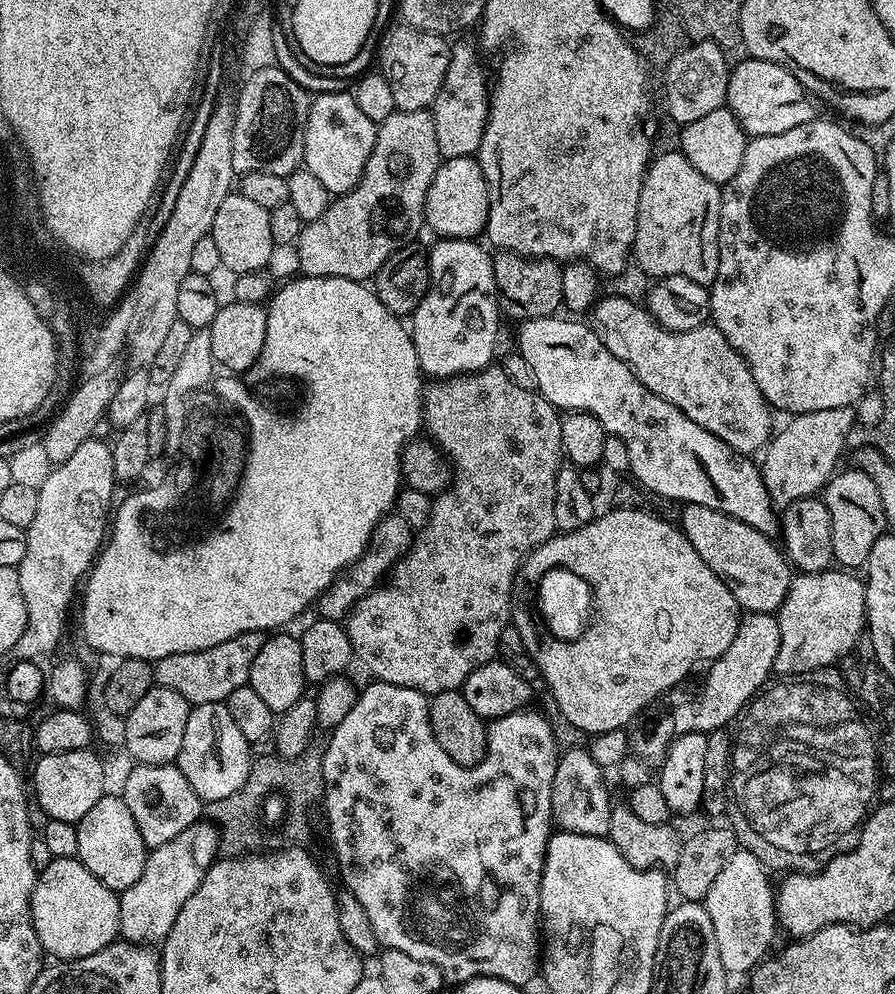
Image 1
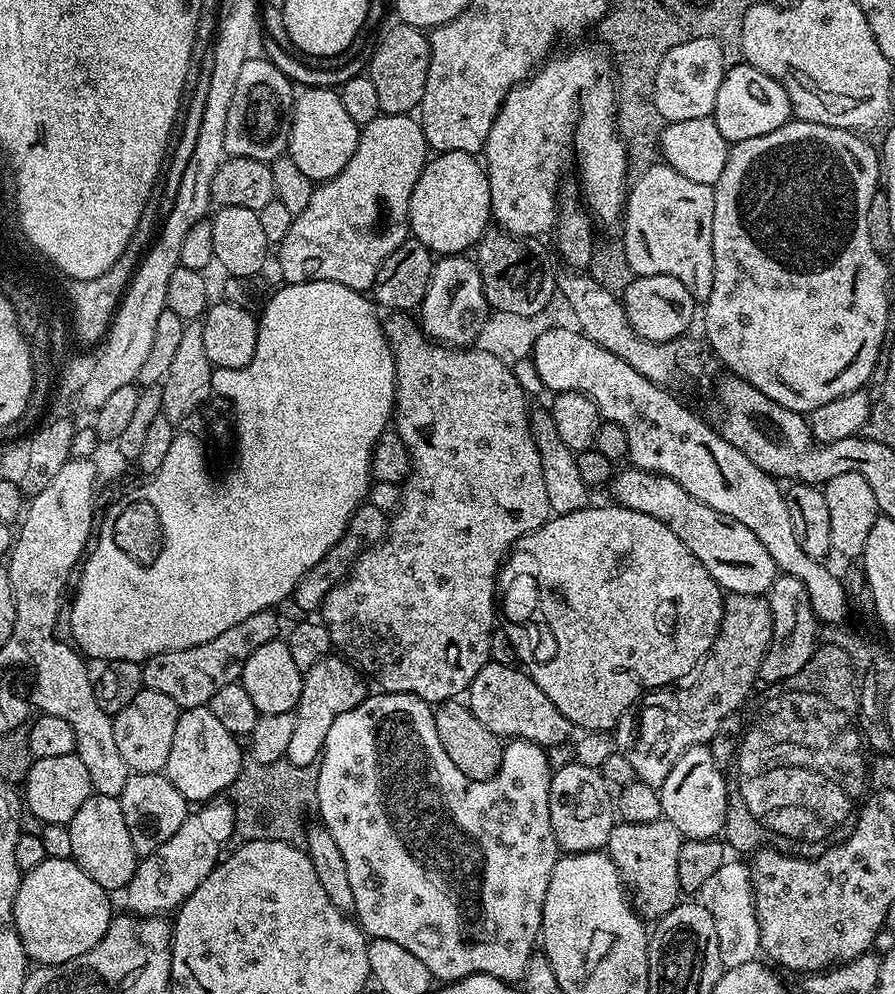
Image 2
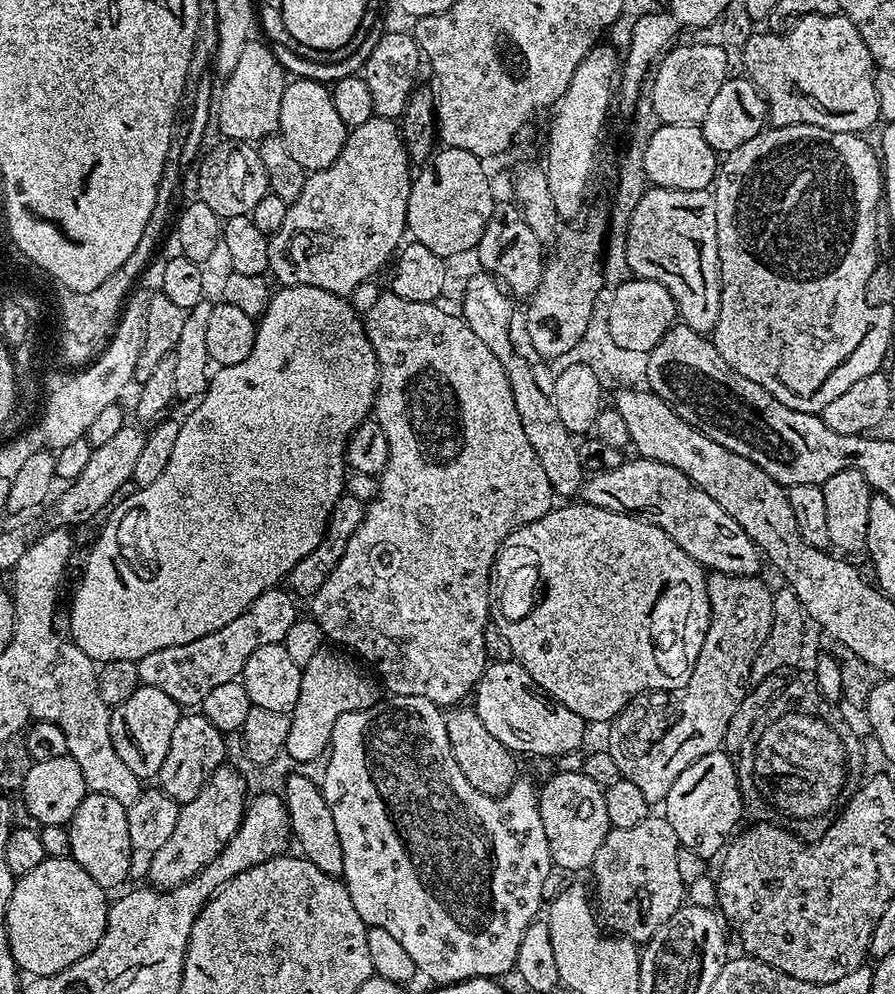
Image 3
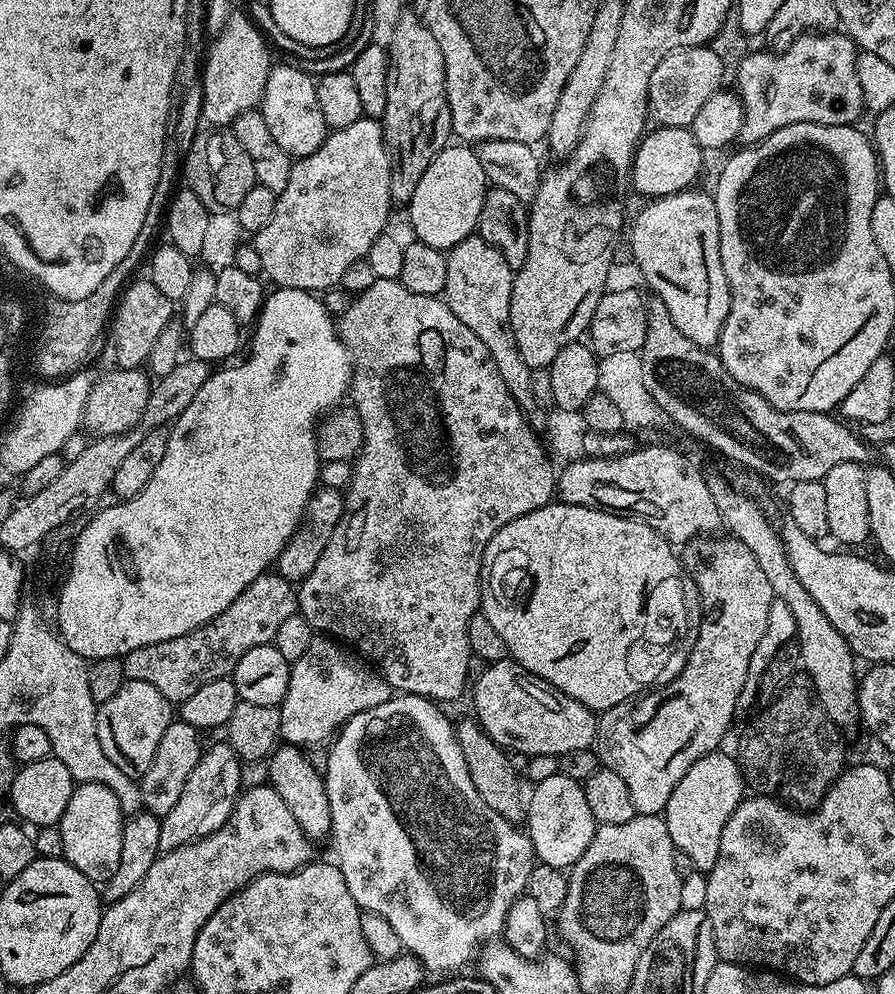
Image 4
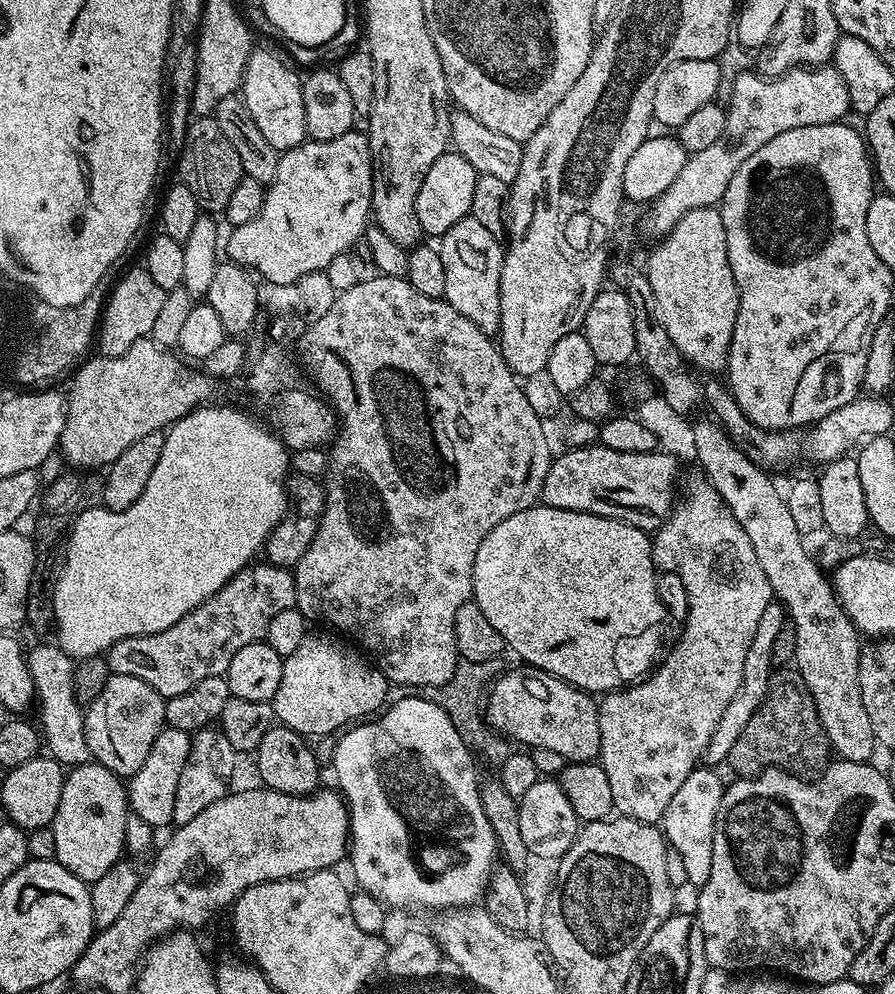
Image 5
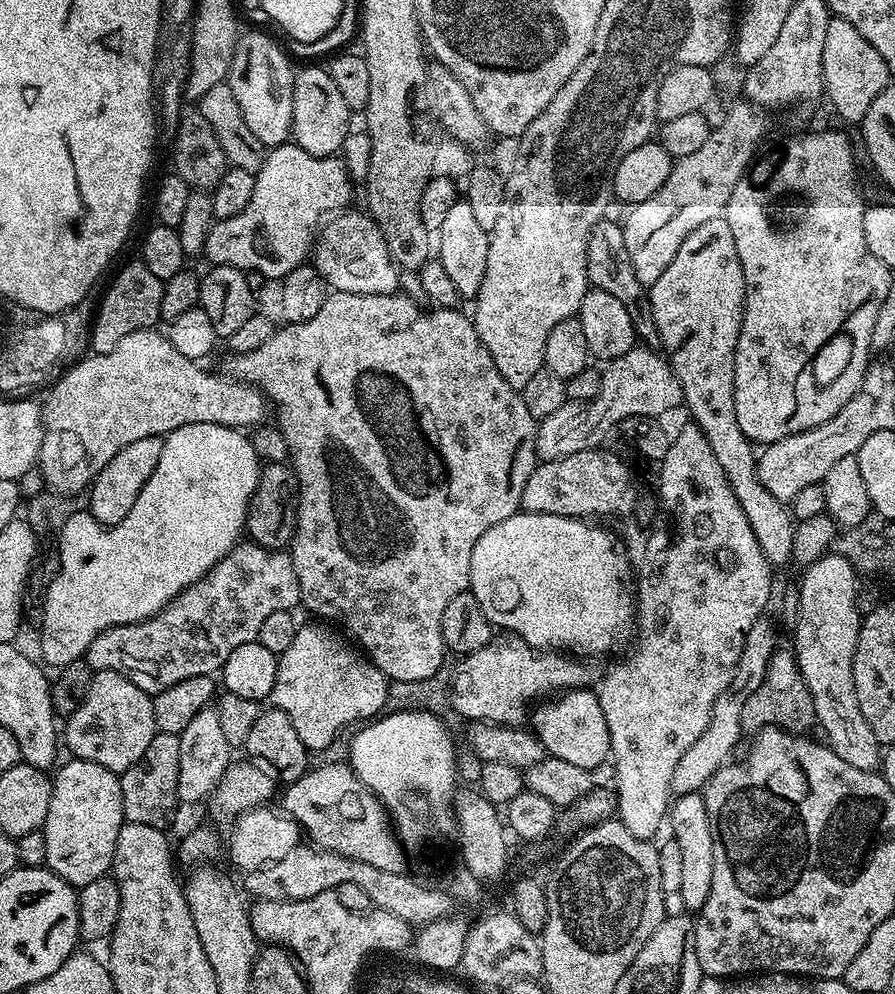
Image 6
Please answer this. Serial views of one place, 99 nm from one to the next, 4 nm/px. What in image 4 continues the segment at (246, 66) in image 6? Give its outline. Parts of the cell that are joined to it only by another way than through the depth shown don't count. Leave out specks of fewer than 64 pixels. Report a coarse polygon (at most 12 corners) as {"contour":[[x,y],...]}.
{"contour":[[273,63],[258,111],[293,158],[330,131],[316,80]]}

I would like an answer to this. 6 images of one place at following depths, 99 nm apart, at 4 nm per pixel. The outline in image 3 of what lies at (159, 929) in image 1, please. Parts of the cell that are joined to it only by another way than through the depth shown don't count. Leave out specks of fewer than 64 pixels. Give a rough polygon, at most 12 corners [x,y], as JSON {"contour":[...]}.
{"contour":[[215,768],[181,807],[147,883],[167,890],[202,871],[238,830],[249,796]]}

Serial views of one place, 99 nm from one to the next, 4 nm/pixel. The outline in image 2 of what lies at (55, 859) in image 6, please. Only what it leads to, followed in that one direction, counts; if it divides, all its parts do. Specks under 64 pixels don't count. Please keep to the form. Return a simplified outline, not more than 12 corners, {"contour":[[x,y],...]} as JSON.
{"contour":[[95,794],[68,823],[70,850],[109,894],[138,857],[122,806]]}

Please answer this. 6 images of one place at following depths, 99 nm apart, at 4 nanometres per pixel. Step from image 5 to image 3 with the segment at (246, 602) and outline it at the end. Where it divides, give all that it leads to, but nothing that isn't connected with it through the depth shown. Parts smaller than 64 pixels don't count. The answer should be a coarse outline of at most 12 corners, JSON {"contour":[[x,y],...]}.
{"contour":[[268,588],[234,622],[136,661],[143,686],[199,706],[283,644],[297,601]]}

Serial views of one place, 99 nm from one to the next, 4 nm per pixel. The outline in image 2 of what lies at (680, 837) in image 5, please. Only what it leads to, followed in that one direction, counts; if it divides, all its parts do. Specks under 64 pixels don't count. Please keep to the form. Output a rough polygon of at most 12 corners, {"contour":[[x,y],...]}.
{"contour":[[708,744],[686,750],[658,789],[684,840],[723,833],[730,799]]}

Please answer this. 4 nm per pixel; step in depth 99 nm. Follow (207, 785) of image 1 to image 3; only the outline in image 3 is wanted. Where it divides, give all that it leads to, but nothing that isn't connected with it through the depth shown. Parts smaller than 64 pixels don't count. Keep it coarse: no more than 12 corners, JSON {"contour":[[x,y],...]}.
{"contour":[[181,715],[154,778],[181,806],[225,763],[225,733]]}

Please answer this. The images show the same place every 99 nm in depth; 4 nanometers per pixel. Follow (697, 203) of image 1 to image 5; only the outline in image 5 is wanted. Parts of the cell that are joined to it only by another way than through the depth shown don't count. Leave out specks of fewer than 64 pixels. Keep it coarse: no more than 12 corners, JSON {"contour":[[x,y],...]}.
{"contour":[[719,207],[648,256],[656,312],[701,373],[728,366],[738,286]]}

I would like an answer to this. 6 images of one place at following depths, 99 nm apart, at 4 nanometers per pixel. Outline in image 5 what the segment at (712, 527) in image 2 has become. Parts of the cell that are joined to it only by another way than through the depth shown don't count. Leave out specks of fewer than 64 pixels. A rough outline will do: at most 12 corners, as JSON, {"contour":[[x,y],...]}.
{"contour":[[599,442],[553,459],[539,503],[652,534],[678,460]]}

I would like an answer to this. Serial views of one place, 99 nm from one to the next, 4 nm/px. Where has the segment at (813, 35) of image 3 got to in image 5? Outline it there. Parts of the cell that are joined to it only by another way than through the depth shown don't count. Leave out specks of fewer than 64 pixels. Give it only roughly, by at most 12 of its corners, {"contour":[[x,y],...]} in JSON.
{"contour":[[835,66],[734,79],[722,138],[647,205],[666,237],[719,205],[750,154],[791,128],[843,121]]}

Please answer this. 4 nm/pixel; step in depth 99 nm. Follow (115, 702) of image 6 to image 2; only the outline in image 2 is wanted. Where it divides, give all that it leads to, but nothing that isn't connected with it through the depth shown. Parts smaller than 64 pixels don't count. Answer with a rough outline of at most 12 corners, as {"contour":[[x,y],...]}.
{"contour":[[144,688],[112,716],[132,772],[163,772],[181,708]]}

